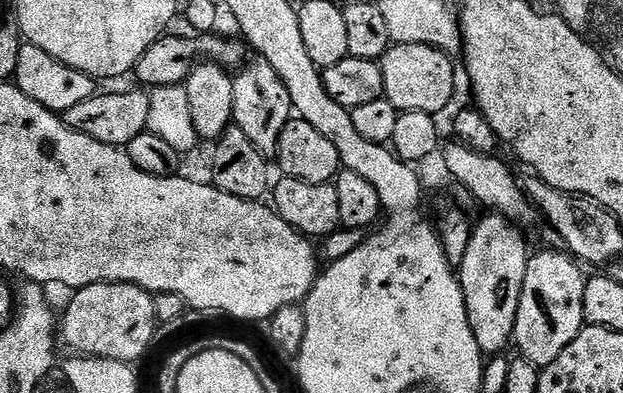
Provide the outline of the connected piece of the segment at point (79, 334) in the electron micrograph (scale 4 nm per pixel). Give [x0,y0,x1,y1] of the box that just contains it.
[57,281,157,363]

